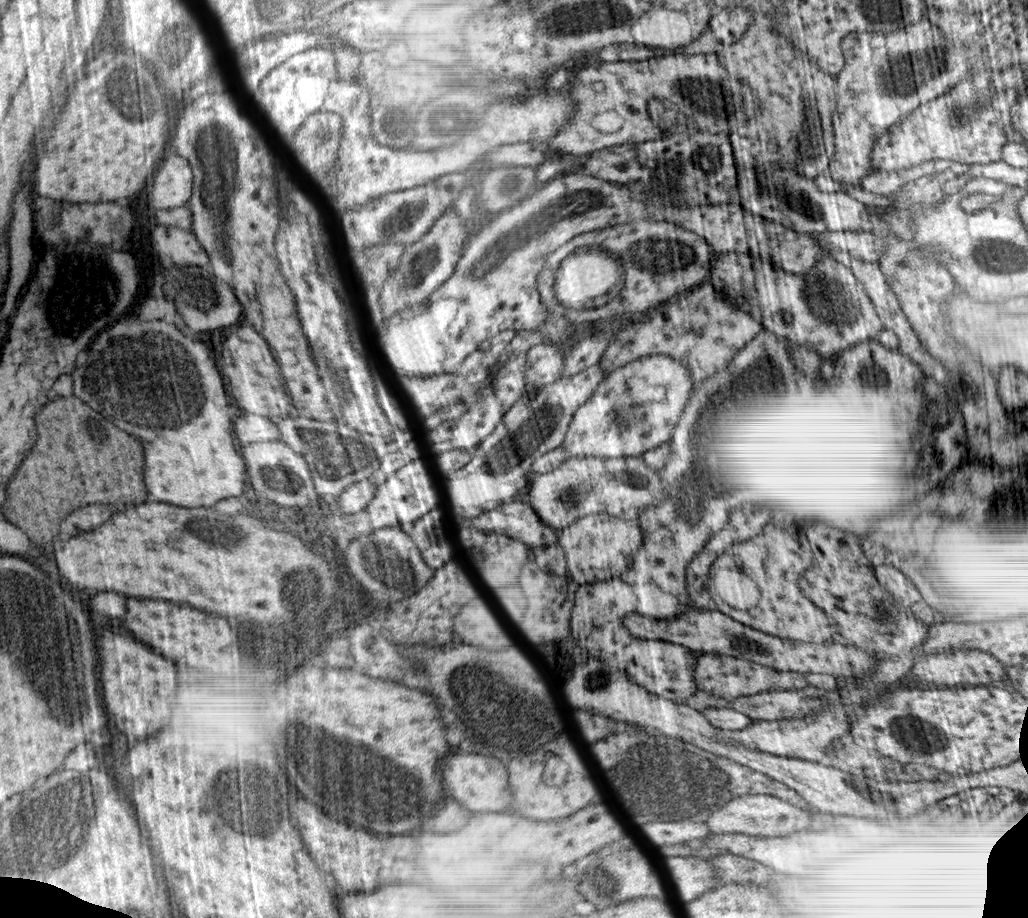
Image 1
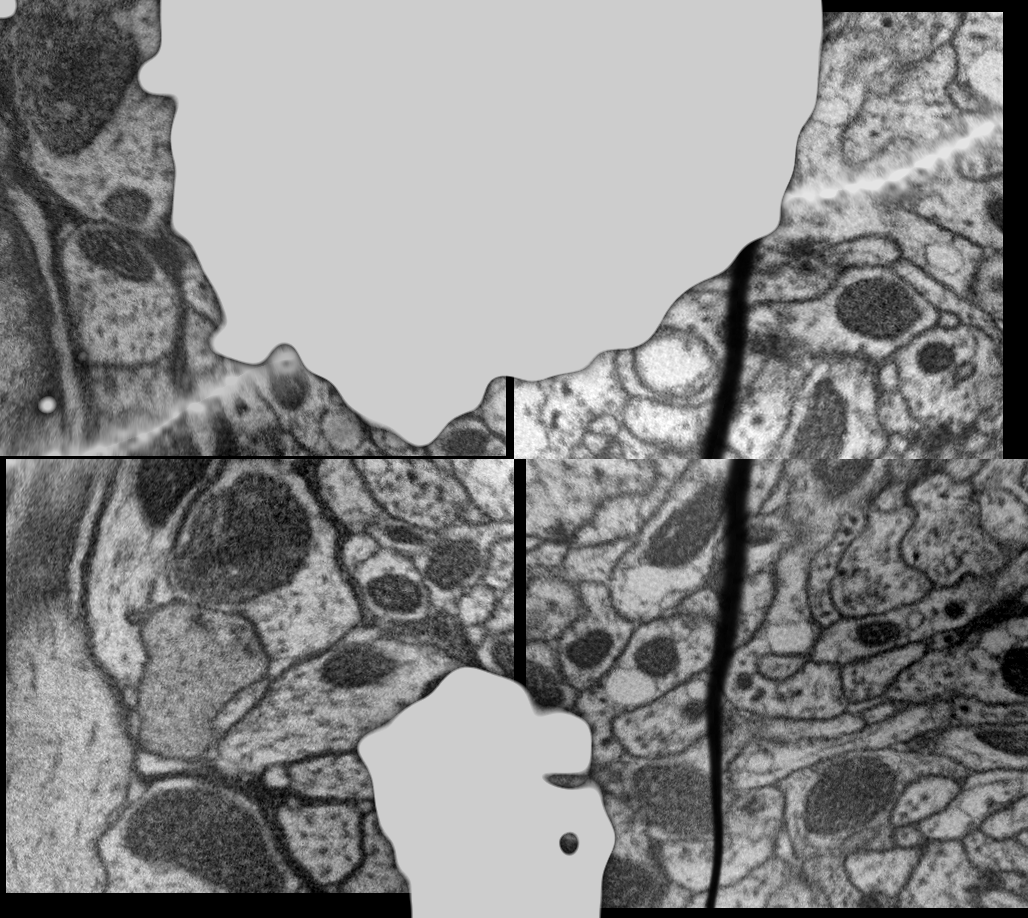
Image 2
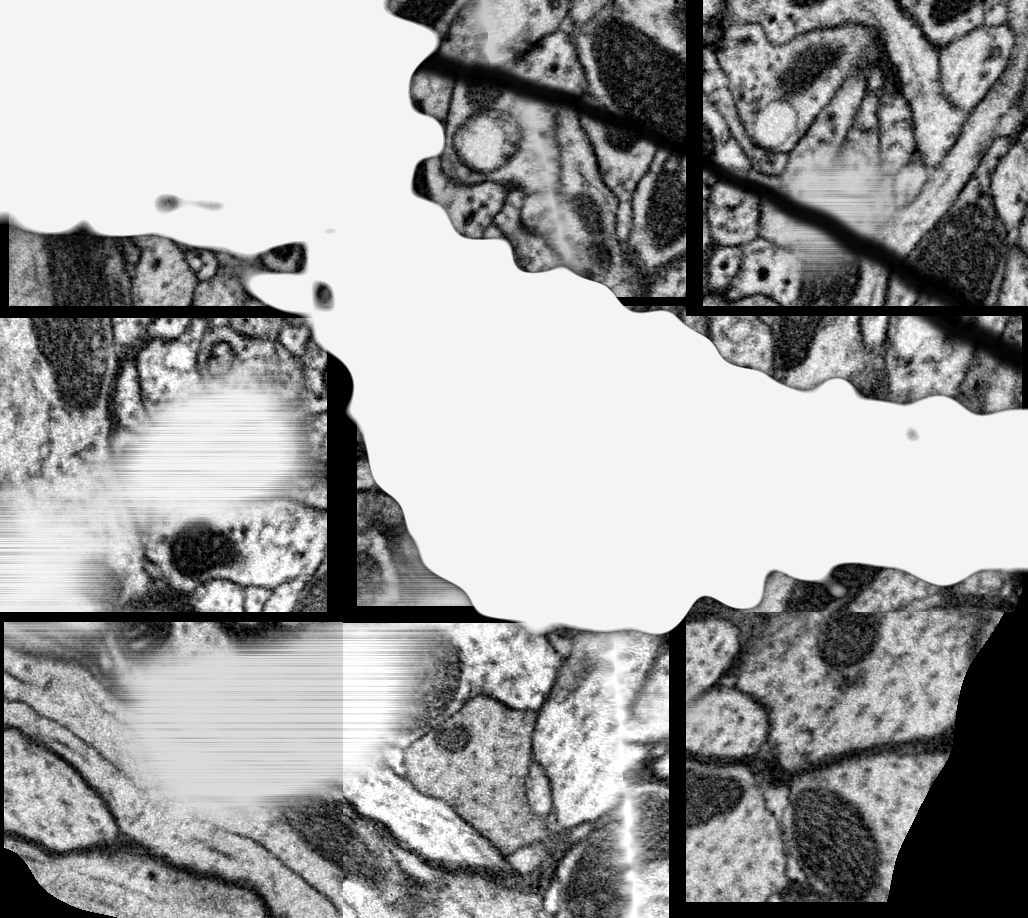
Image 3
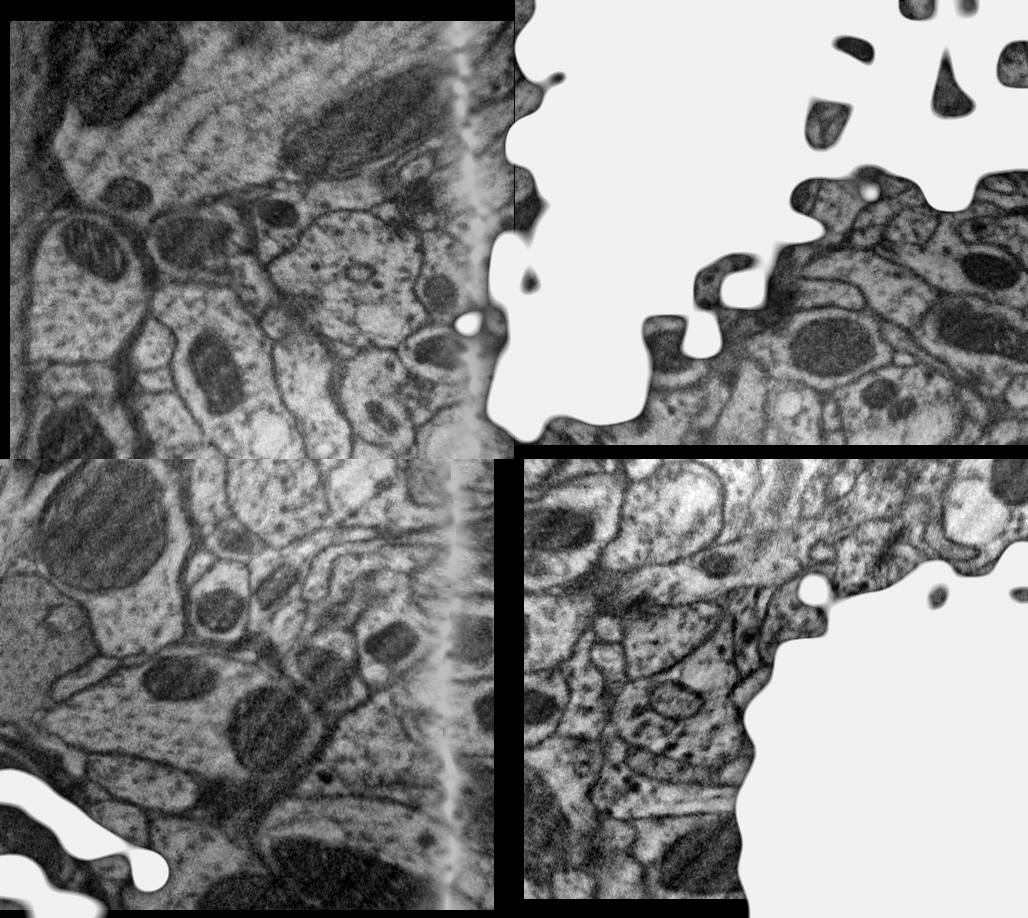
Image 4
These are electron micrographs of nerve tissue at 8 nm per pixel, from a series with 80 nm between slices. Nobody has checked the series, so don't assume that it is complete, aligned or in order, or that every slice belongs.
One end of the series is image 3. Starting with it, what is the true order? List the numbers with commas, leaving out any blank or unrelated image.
3, 1, 2, 4

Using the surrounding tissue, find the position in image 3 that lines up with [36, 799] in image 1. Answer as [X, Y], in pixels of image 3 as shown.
[798, 848]

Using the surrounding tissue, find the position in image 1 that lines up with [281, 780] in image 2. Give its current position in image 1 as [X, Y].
[115, 607]

